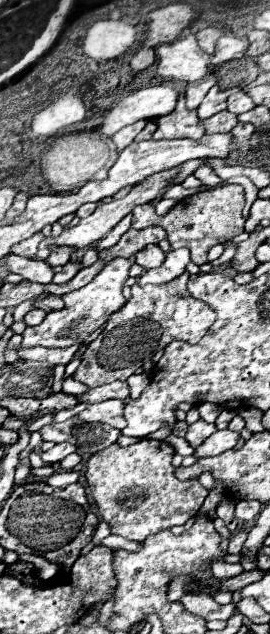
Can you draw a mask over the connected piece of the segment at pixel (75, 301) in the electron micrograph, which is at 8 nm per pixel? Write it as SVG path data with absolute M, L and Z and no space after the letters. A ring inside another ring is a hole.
M114 258L112 262L108 262L102 272L88 282L84 288L74 290L70 294L64 294L62 300L66 300L66 306L62 310L54 310L50 312L42 324L38 326L28 326L22 336L22 348L32 348L32 346L46 346L46 348L66 348L72 344L82 344L90 338L90 334L94 330L98 330L112 312L120 310L122 304L126 304L124 296L122 296L122 286L128 278L128 270L134 264L134 258Z

